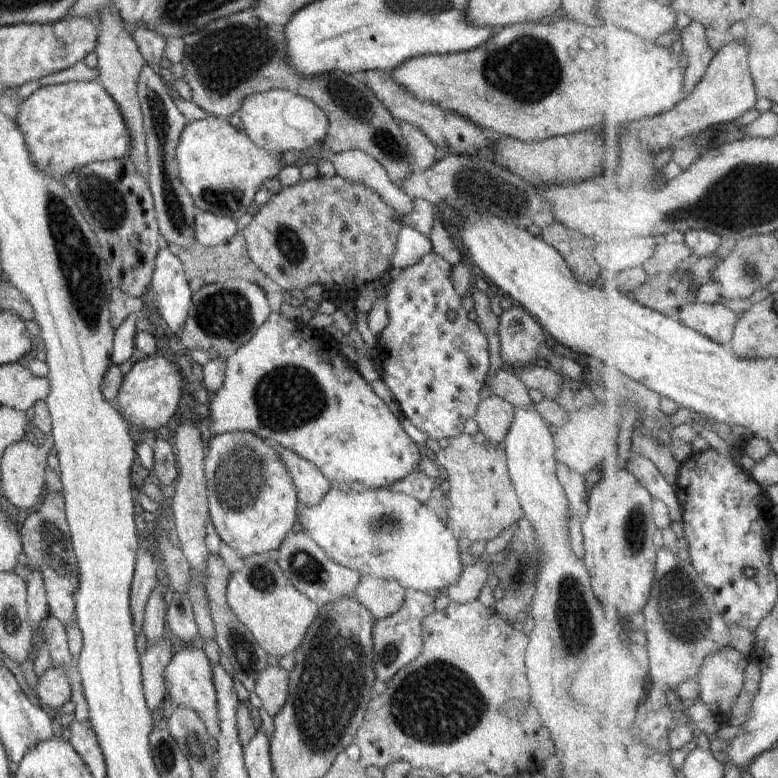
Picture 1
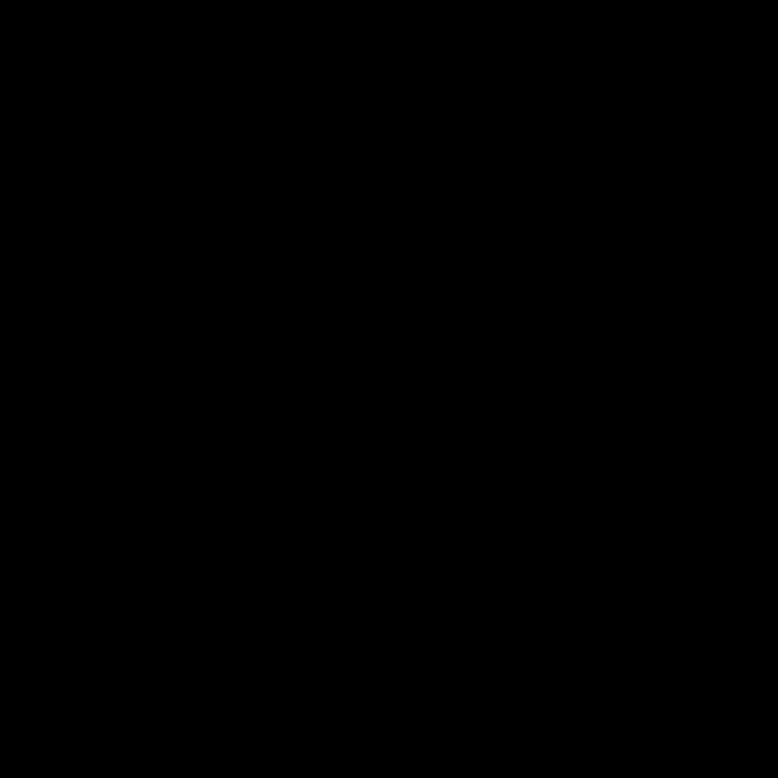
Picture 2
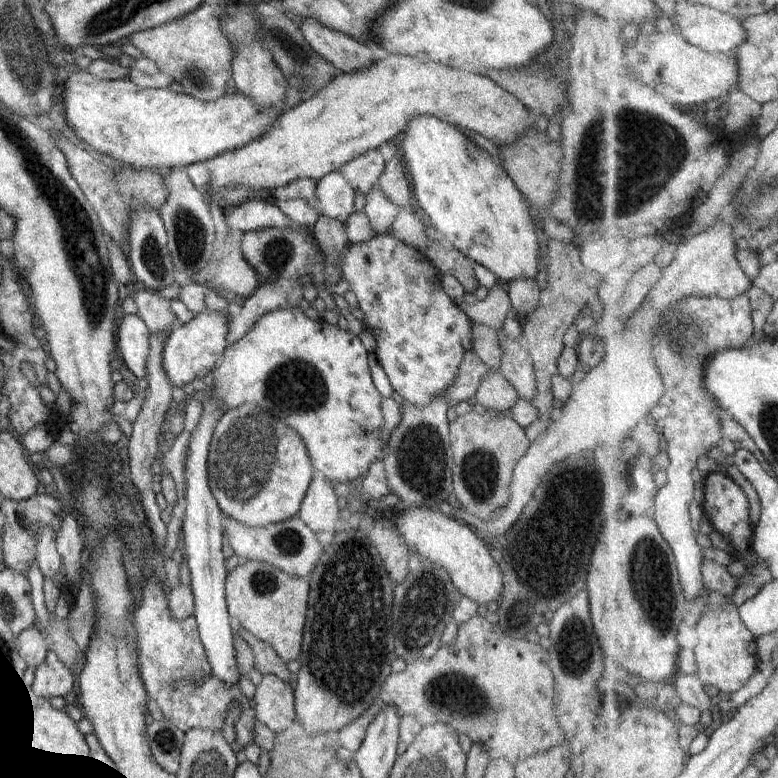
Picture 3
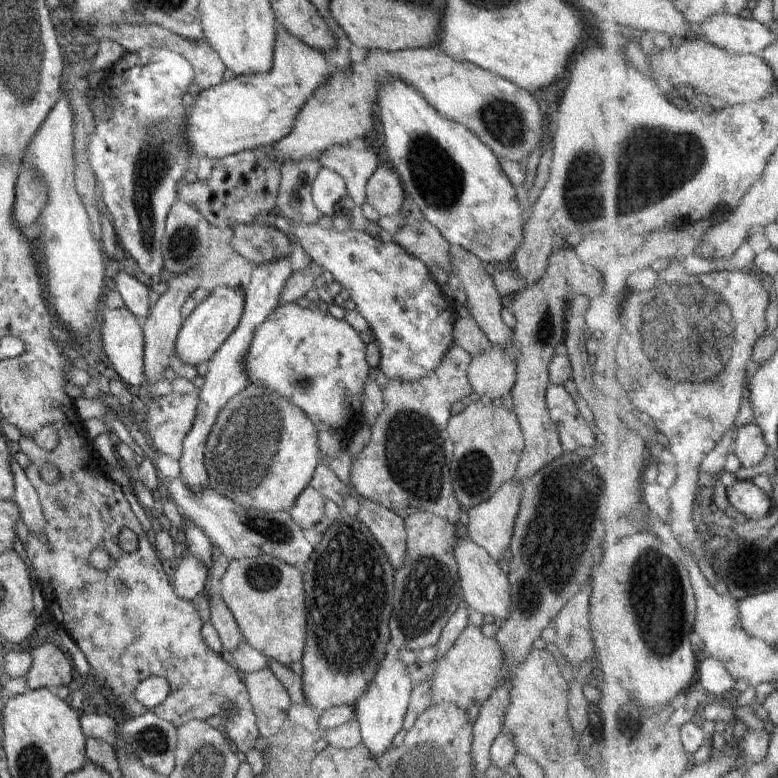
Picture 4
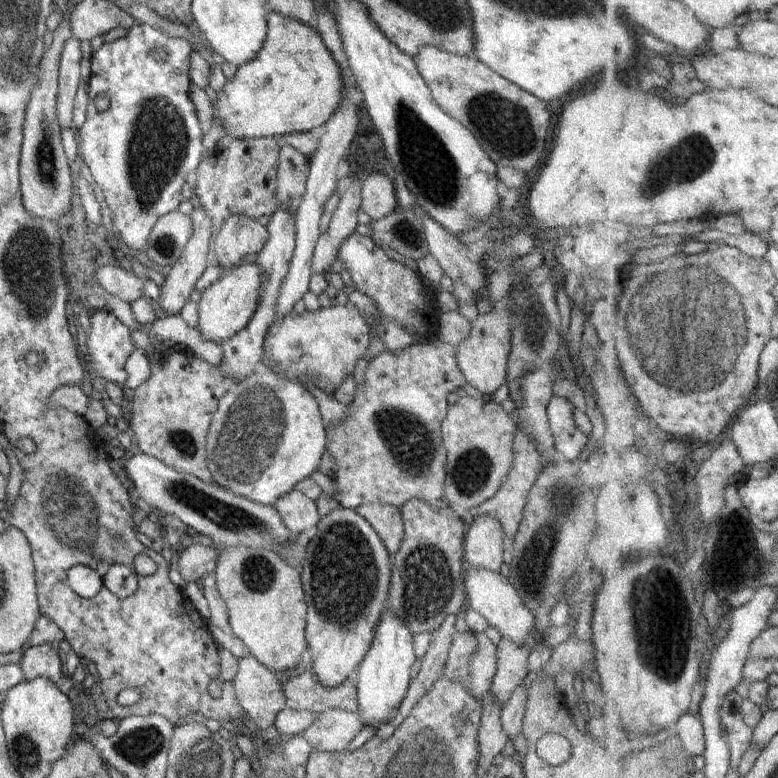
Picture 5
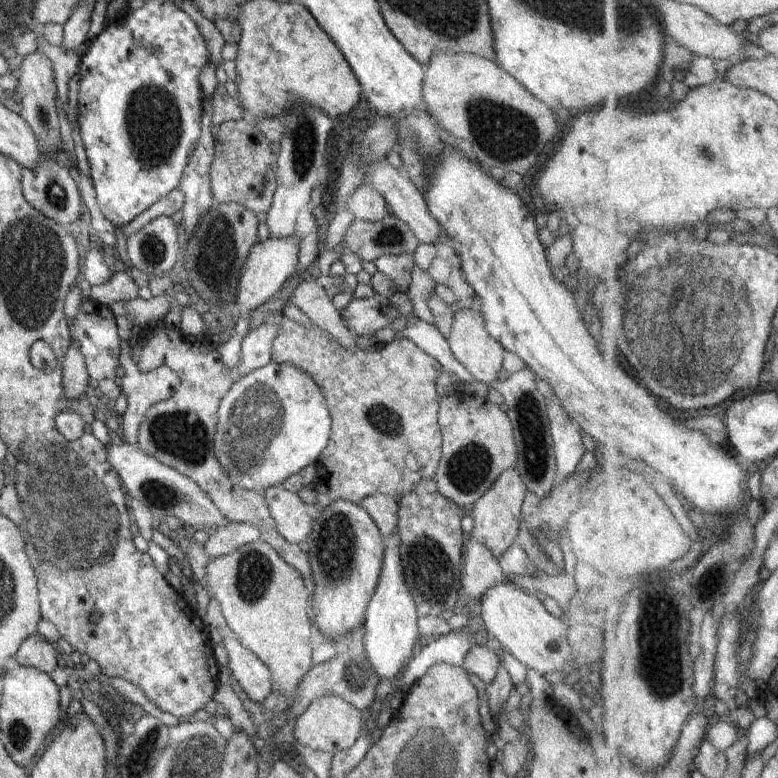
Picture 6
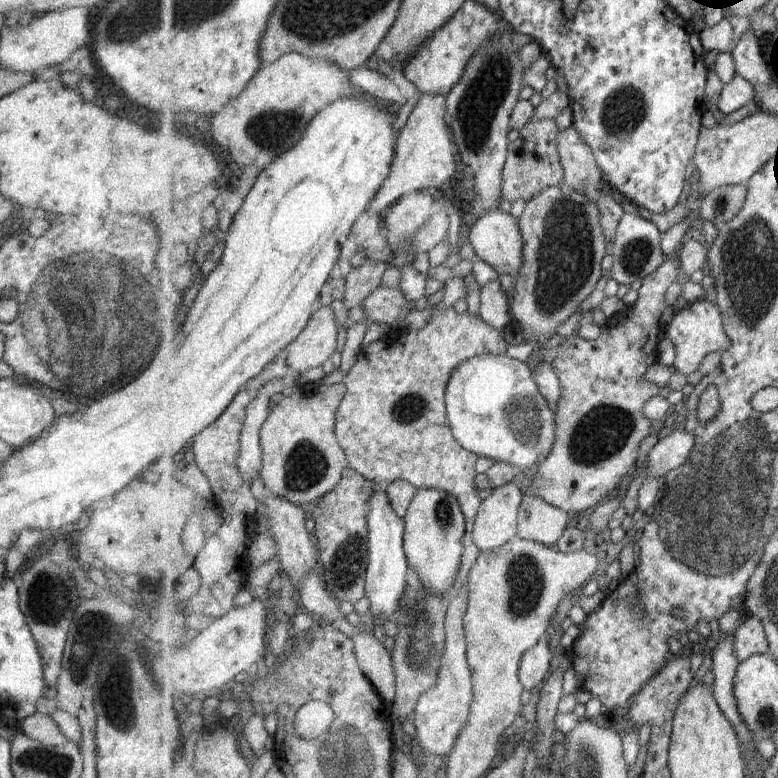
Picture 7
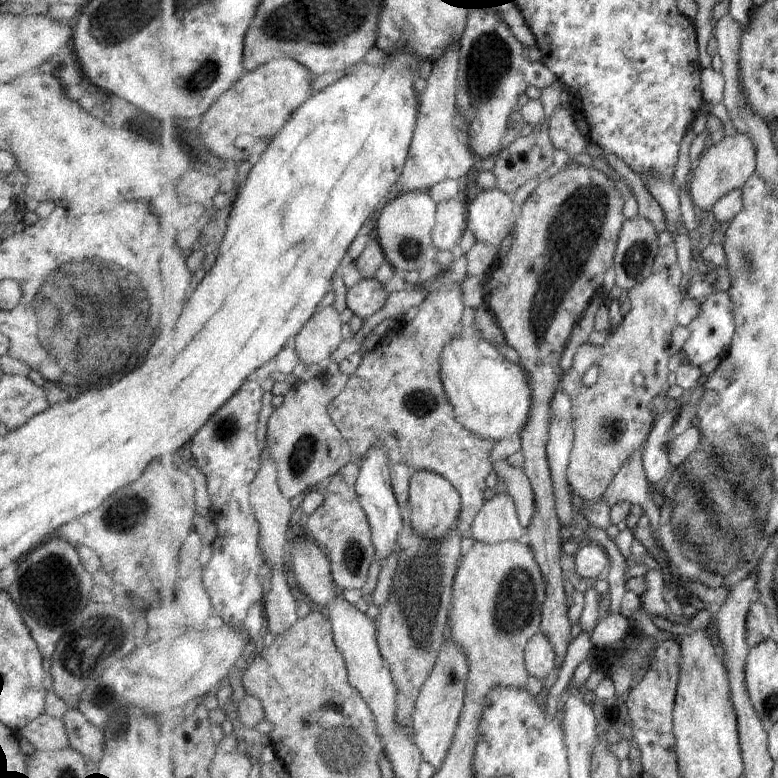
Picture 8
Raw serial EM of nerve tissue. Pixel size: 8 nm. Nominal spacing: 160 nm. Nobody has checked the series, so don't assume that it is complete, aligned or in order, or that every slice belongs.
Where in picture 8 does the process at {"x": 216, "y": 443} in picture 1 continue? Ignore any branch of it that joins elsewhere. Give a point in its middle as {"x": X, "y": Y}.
{"x": 491, "y": 398}

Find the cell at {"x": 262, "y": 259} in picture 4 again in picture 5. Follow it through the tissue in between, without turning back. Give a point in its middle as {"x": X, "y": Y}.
{"x": 239, "y": 236}

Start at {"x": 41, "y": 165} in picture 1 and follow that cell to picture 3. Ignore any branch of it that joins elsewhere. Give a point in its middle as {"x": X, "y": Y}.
{"x": 144, "y": 128}

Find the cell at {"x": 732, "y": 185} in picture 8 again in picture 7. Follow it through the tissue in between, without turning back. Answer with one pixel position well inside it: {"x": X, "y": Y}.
{"x": 729, "y": 155}

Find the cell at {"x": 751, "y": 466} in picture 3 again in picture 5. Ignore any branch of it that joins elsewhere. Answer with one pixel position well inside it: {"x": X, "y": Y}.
{"x": 759, "y": 432}

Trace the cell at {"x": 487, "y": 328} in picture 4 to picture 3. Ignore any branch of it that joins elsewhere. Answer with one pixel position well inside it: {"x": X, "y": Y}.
{"x": 517, "y": 368}

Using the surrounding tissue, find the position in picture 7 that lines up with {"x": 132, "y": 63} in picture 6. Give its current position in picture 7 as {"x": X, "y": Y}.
{"x": 645, "y": 63}

